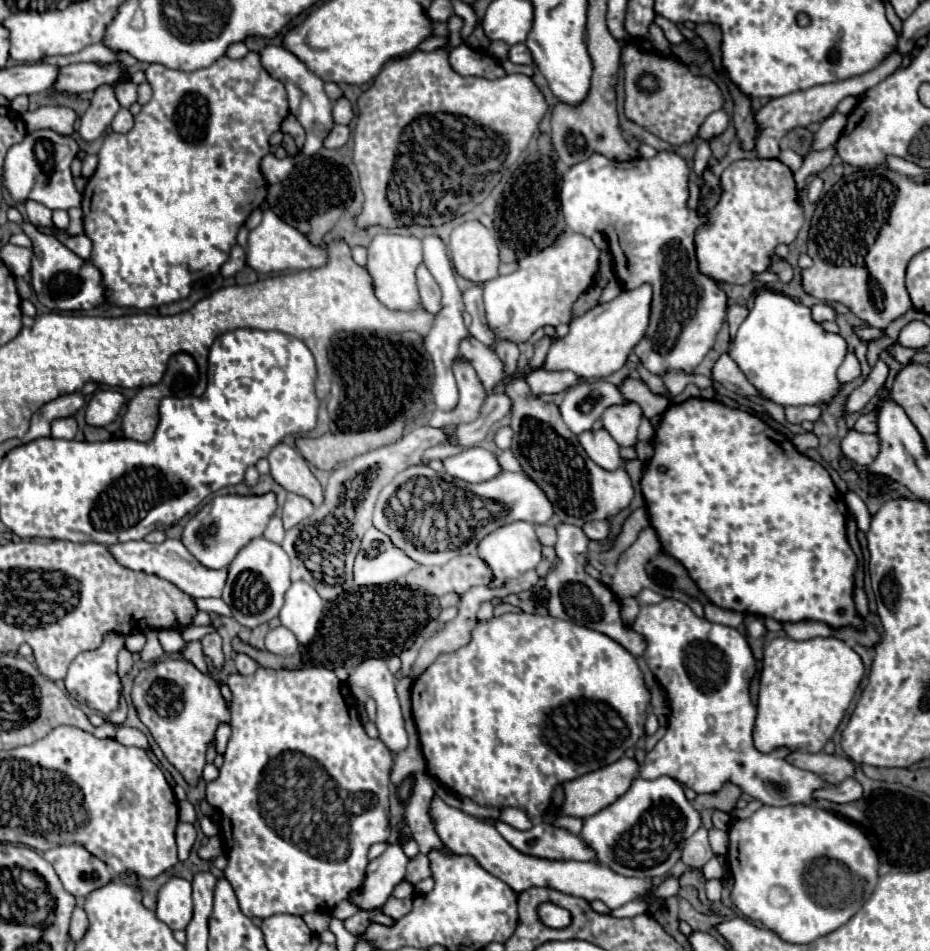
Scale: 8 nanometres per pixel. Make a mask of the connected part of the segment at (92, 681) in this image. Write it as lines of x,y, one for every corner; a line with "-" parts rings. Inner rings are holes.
110,632
108,638
102,640
100,648
88,650
88,652
82,652
80,656
76,656
68,668
68,676
64,678
68,694
72,698
76,698
78,702
82,702
102,714
114,712
118,708
120,692
122,692
122,682
118,678
118,666
116,666
116,654
122,648
124,648
124,636
120,636
118,632

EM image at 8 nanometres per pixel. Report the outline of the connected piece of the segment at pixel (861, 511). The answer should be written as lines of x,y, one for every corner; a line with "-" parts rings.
848,490
846,496
844,496
844,500
846,500
846,506
848,506
850,516
852,516
852,518
856,520
856,524
858,524
858,530
866,532
868,526
870,526
870,512
868,512
866,504
862,502
862,498
860,498
858,494
854,494
852,490

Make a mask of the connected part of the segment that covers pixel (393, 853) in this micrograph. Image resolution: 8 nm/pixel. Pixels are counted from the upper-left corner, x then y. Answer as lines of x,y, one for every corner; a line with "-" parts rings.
388,844
386,852
372,860
364,880
364,888
350,896
350,902
358,904
362,910
380,908
392,894
394,886
406,876
408,856
400,844

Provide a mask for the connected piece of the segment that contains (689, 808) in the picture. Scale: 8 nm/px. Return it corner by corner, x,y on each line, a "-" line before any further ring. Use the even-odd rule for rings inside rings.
670,776
656,780
634,778
632,786
614,804
584,820
582,840
594,850
596,862
620,876
660,878
680,860
684,842
702,826
698,810
684,796
682,786

